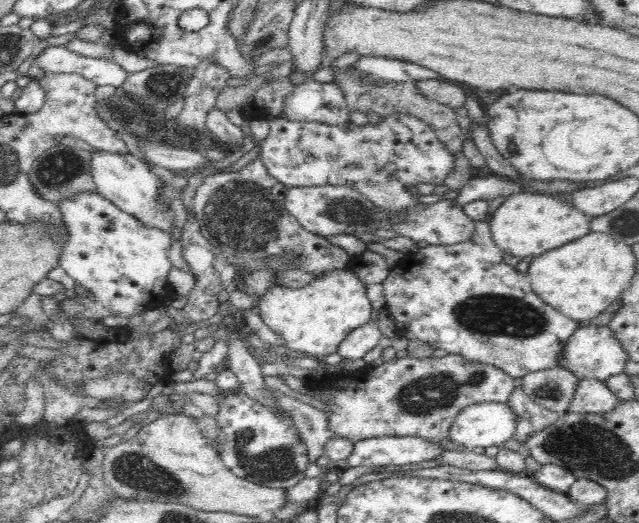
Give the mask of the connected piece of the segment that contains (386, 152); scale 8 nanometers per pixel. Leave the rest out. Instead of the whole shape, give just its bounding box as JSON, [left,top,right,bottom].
[258,113,476,245]

